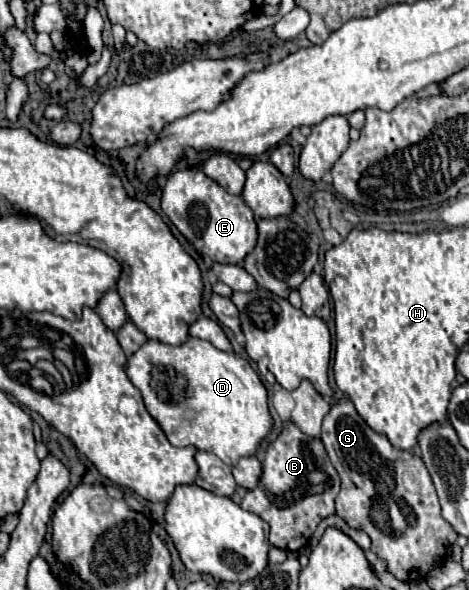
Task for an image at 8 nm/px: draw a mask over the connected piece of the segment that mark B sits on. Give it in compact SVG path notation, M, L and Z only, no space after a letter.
M283 425L279 437L267 445L261 483L247 491L241 507L269 523L269 541L283 551L303 549L317 525L335 513L339 475L319 439L305 435L297 425Z

